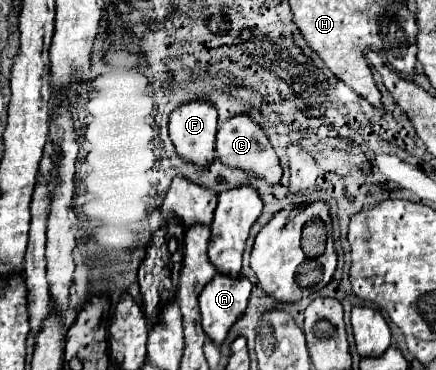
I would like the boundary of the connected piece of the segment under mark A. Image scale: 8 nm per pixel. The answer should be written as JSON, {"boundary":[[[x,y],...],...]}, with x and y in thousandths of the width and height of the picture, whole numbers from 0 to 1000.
{"boundary":[[[502,738],[466,776],[456,797],[466,889],[493,932],[511,927],[539,862],[562,841],[576,776],[576,759],[557,743],[548,754],[521,754],[521,743]]]}

